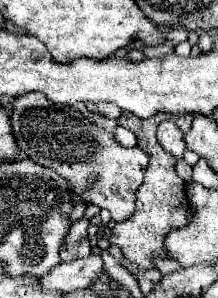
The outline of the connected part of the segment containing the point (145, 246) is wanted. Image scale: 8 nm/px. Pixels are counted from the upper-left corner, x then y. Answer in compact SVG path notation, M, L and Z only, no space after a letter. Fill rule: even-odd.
M159 112L159 116L151 116L149 120L141 120L141 118L131 116L131 114L121 114L121 126L135 132L135 136L139 140L139 148L143 148L151 156L151 162L147 166L145 180L137 190L137 210L133 212L133 216L127 222L115 224L109 242L117 244L123 250L125 258L129 262L137 264L137 268L141 272L145 272L149 268L155 268L155 264L151 260L169 258L167 250L165 250L165 244L163 244L163 238L167 238L167 232L171 232L175 228L183 228L187 224L189 202L187 202L187 196L185 196L185 182L175 172L177 158L167 154L161 148L161 144L157 142L157 138L155 138L157 126L163 120L173 120L181 130L189 130L191 122L193 122L193 116L191 114L165 114L165 112Z

